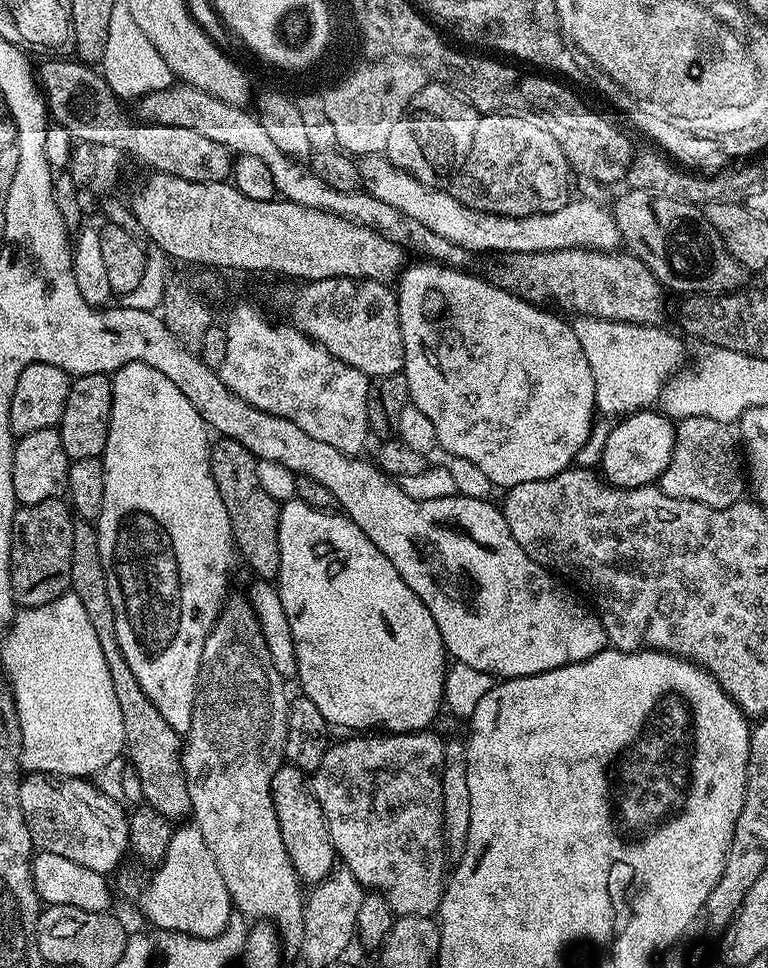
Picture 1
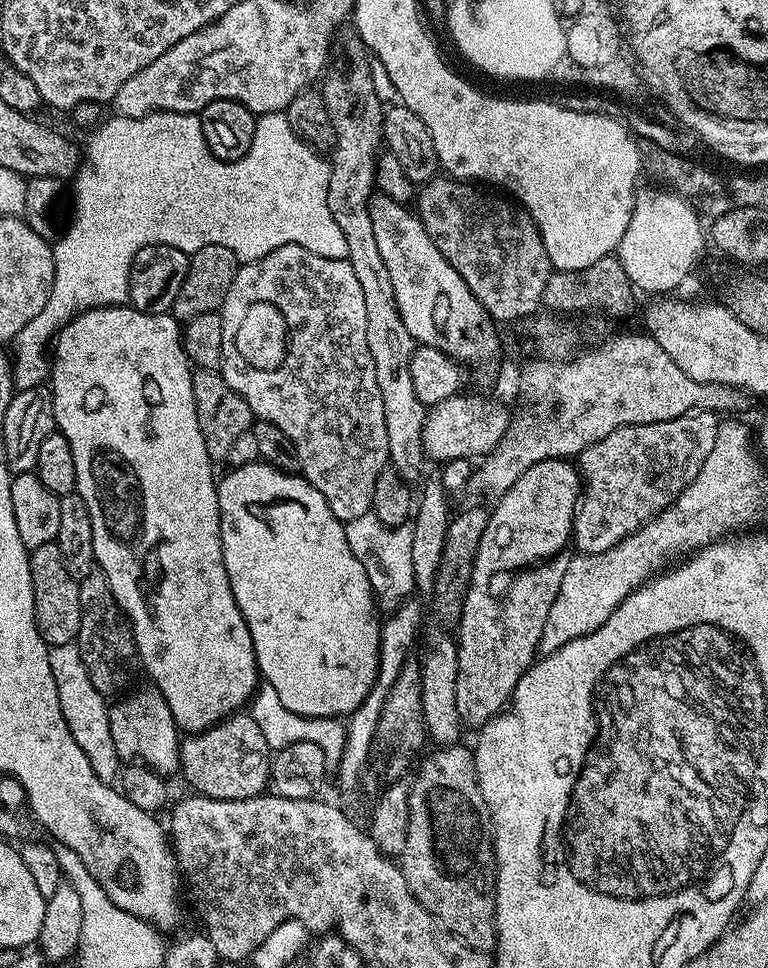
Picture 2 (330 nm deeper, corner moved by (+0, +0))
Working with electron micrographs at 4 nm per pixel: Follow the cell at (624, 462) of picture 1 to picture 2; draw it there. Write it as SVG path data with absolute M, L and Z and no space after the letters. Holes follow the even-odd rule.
M564 458L543 460L530 466L530 470L526 470L526 474L522 474L522 478L518 478L518 482L514 482L514 486L495 501L496 509L491 509L486 534L482 534L482 542L478 542L470 590L458 621L457 708L460 723L468 728L479 730L505 711L522 674L526 674L537 659L546 614L550 614L550 606L554 606L554 598L558 598L568 560L556 556L549 564L540 564L537 568L524 567L538 563L540 556L550 555L552 544L571 533L581 495L582 481L575 463Z

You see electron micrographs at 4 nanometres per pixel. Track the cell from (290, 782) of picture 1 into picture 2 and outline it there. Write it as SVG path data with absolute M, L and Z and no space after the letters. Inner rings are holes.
M241 710L205 732L188 734L180 741L179 771L193 784L195 791L215 800L245 800L261 795L269 787L272 775L270 749L261 727L247 711Z

